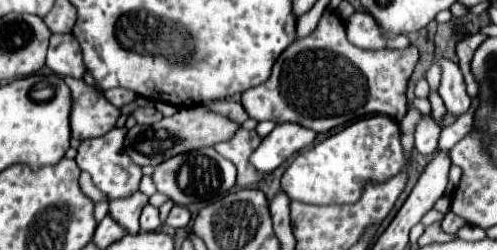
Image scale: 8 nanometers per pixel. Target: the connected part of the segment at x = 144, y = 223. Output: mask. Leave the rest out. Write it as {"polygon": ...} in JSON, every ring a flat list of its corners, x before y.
{"polygon":[[148,204,148,206,142,210,142,216,140,216,140,230,152,232,152,230,158,230,158,228,160,228,158,208,154,208,152,204]]}

